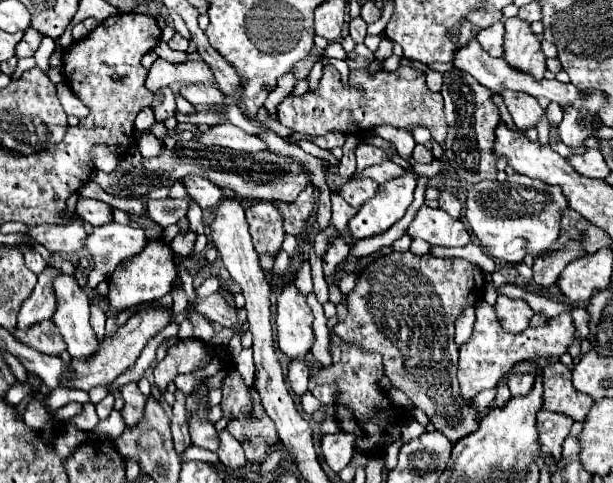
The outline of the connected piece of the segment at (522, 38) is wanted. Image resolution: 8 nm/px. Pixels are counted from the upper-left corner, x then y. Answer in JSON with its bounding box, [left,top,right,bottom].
[505,16,547,78]

